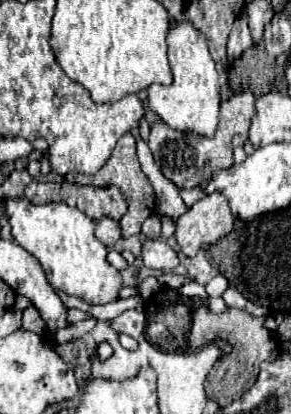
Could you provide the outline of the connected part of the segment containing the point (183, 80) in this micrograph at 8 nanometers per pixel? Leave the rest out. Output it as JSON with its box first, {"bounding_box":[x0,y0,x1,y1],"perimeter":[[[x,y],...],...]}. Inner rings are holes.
{"bounding_box":[148,23,220,137],"perimeter":[[[172,23],[168,33],[168,59],[172,67],[174,81],[172,85],[150,85],[148,103],[150,109],[172,129],[192,131],[202,137],[212,137],[218,129],[218,111],[220,111],[220,83],[216,65],[208,53],[206,39],[192,23]]]}

